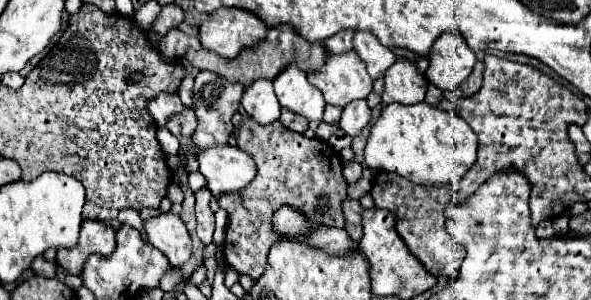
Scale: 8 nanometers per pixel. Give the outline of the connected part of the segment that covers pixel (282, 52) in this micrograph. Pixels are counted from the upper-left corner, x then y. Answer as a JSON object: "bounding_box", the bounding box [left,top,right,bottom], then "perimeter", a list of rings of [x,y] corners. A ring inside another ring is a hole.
{"bounding_box":[186,24,328,86],"perimeter":[[[280,24],[276,28],[268,28],[266,40],[262,40],[262,44],[244,48],[234,60],[226,60],[206,48],[202,48],[202,50],[190,48],[186,52],[186,58],[198,70],[212,70],[230,82],[242,82],[244,86],[250,86],[250,82],[254,82],[254,78],[270,78],[272,80],[282,68],[286,68],[286,64],[298,64],[298,68],[302,68],[304,72],[318,70],[328,60],[328,52],[322,42],[308,42],[290,24]]]}

